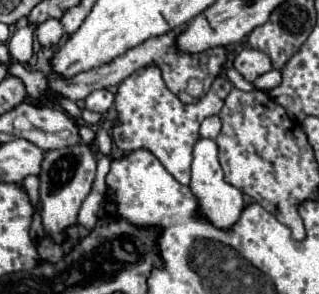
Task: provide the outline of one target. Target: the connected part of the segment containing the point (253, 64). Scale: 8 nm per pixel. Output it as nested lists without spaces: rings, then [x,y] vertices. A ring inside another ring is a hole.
[[[243,49],[235,61],[233,67],[247,79],[247,81],[255,81],[257,77],[265,75],[267,71],[273,69],[271,59],[267,57],[267,53],[257,51],[257,49]]]

